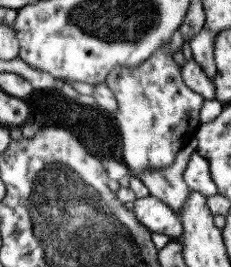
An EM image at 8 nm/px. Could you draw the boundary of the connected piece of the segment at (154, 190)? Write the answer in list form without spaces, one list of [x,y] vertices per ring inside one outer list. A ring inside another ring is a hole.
[[[195,138],[189,141],[175,155],[174,162],[162,170],[141,170],[136,178],[145,185],[148,194],[161,200],[176,214],[180,214],[183,202],[191,190],[182,180],[182,173],[187,165],[190,154],[196,150]]]

